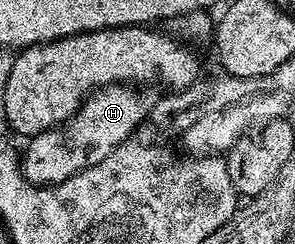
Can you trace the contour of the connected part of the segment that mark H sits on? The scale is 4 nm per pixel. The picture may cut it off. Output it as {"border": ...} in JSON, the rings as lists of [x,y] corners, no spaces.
{"border":[[[128,83],[106,85],[89,93],[77,113],[63,125],[27,138],[25,145],[28,146],[22,152],[24,178],[31,185],[57,185],[86,167],[94,167],[94,163],[102,163],[102,159],[106,159],[114,147],[129,140],[135,134],[132,132],[147,122],[154,97],[139,93],[136,89],[139,88]]]}

